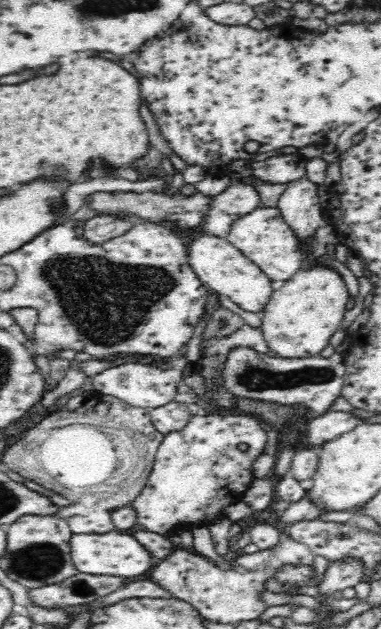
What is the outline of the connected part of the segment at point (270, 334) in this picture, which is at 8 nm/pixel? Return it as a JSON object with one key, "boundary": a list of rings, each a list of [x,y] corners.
{"boundary":[[[307,265],[288,281],[275,286],[261,314],[262,337],[280,358],[316,356],[329,345],[330,337],[340,328],[349,297],[346,283],[338,271],[322,265]]]}

